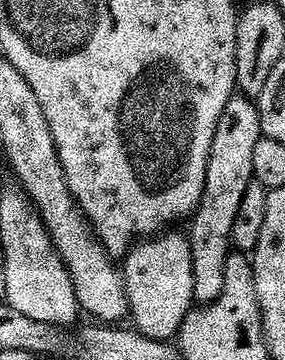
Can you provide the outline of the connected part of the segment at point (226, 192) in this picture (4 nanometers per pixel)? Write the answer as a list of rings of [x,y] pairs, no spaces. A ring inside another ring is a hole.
[[[244,96],[229,98],[227,108],[223,108],[222,114],[219,115],[219,124],[215,124],[215,136],[211,136],[203,192],[188,223],[194,303],[206,304],[215,300],[215,296],[219,296],[223,286],[223,264],[231,252],[235,216],[239,216],[243,192],[247,192],[250,182],[254,181],[251,152],[255,152],[255,144],[259,144],[261,137],[256,101]]]

